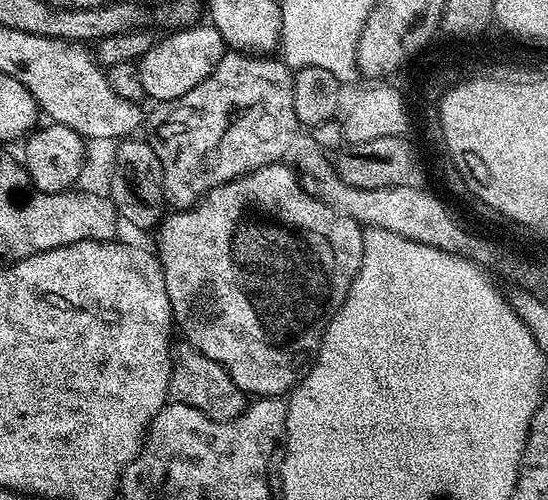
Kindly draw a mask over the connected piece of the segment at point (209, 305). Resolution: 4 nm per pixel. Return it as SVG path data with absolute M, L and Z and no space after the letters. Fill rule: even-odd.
M285 163L259 167L247 175L237 177L234 181L223 183L219 187L209 190L196 205L189 209L179 209L170 212L162 220L156 230L157 246L155 252L161 258L161 270L167 287L167 295L171 303L171 311L176 328L188 344L193 345L207 359L224 366L231 379L247 395L254 393L254 398L281 397L288 394L309 373L313 360L321 346L323 335L343 299L347 299L347 291L351 291L351 283L363 263L363 239L365 238L362 226L355 219L343 215L335 207L323 203L304 184L297 182L297 173L288 169Z

